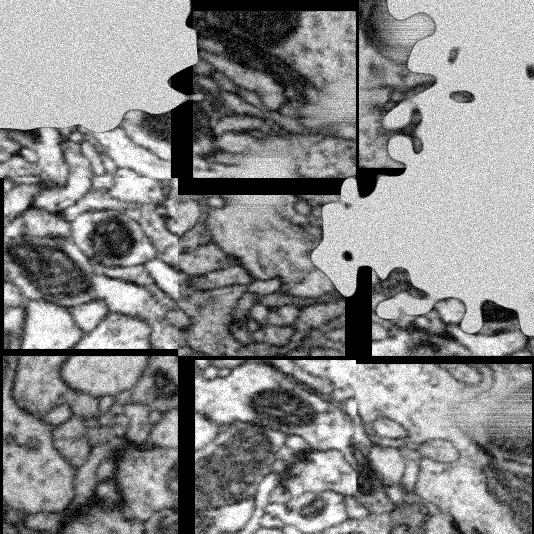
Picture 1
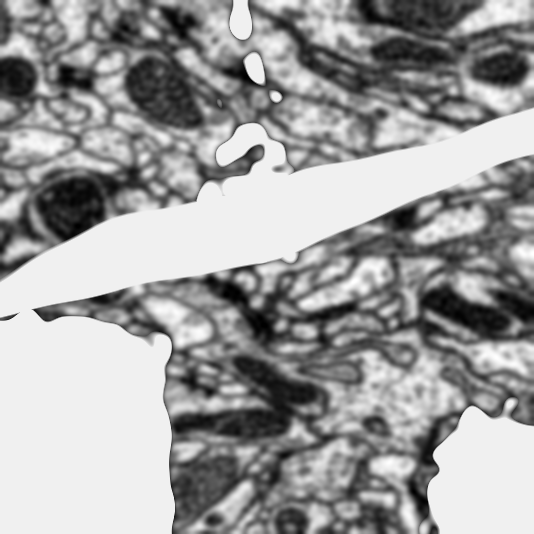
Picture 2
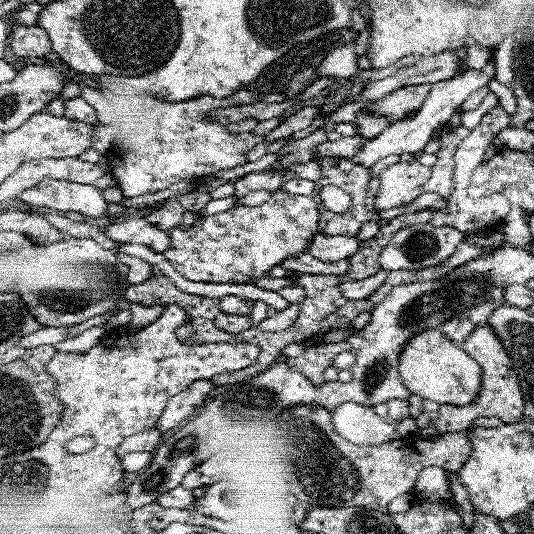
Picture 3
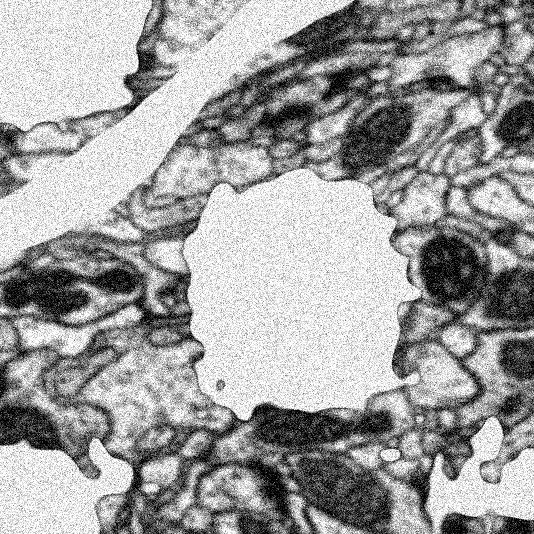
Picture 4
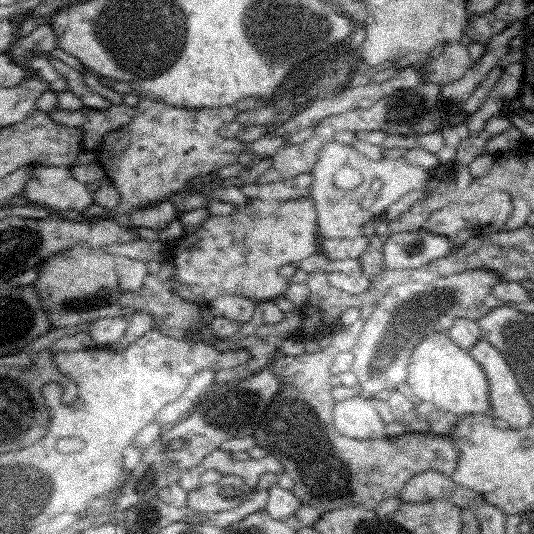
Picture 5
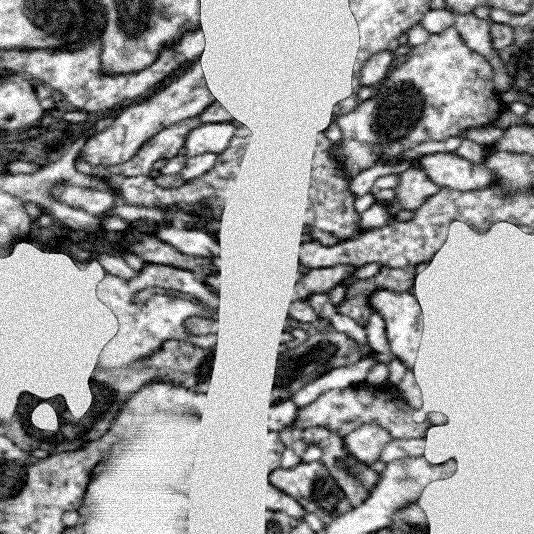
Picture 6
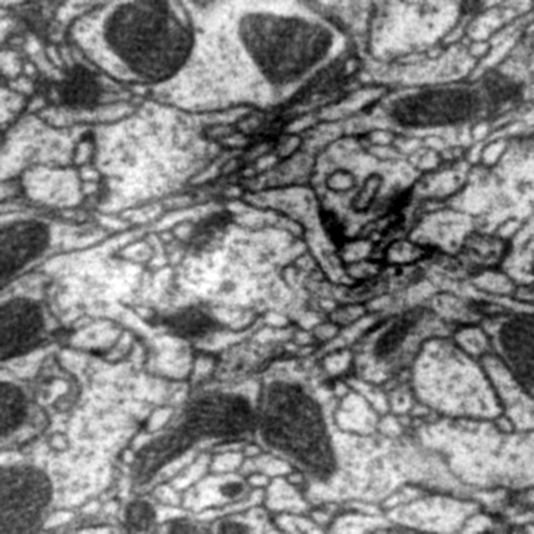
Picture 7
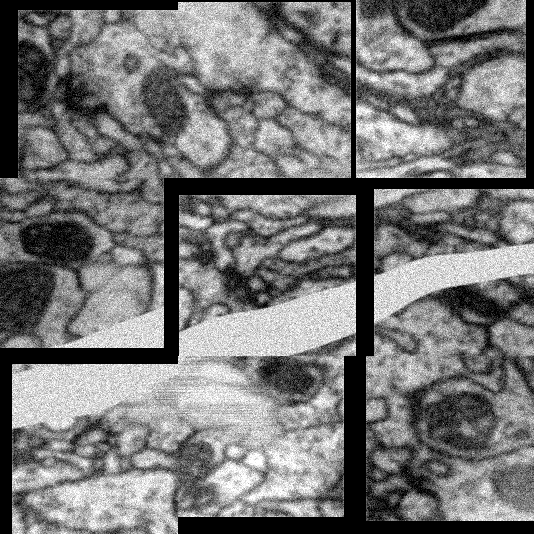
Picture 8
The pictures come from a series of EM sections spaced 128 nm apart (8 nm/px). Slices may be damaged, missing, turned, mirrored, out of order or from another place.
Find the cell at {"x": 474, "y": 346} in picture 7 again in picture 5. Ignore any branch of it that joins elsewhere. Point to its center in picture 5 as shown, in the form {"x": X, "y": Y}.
{"x": 464, "y": 333}

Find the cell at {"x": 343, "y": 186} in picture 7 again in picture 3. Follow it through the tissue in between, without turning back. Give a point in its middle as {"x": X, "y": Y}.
{"x": 407, "y": 136}

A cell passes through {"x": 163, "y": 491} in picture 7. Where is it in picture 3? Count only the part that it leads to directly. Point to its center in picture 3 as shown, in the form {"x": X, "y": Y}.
{"x": 182, "y": 498}

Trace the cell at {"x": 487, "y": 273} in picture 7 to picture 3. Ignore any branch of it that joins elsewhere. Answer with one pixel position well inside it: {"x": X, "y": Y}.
{"x": 518, "y": 296}

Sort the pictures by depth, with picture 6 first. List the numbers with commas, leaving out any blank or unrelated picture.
6, 8, 2, 4, 1, 3, 5, 7

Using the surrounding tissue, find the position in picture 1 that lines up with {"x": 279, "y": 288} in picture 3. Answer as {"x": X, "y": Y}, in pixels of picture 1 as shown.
{"x": 243, "y": 305}

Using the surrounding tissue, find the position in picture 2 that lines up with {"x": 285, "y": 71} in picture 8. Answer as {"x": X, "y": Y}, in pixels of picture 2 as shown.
{"x": 285, "y": 58}

